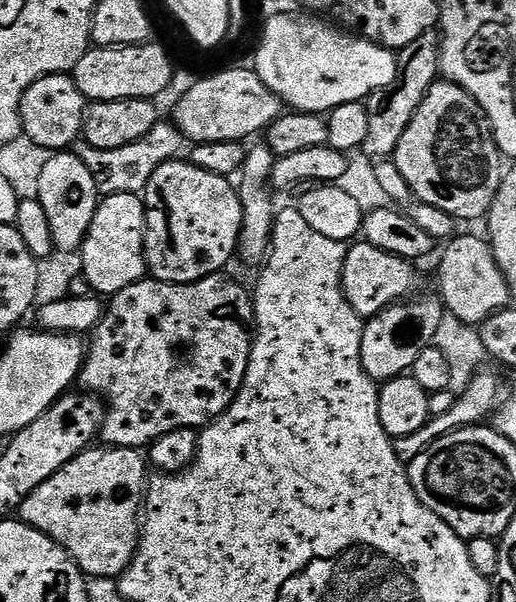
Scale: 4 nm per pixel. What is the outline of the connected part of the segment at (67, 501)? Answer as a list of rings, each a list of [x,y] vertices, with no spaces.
[[[90,447],[22,502],[19,519],[50,536],[86,577],[112,581],[129,569],[141,542],[143,501],[147,495],[145,468],[146,457],[136,448]]]

